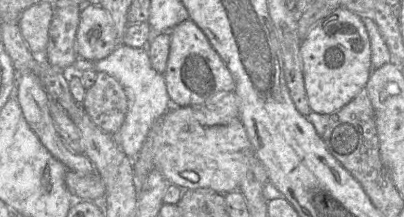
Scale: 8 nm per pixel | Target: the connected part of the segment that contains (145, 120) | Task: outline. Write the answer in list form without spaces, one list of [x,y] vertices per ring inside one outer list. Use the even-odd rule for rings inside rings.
[[[120,43],[107,57],[95,62],[94,70],[109,73],[124,88],[128,99],[128,111],[121,128],[113,134],[113,138],[123,152],[134,160],[151,128],[172,106],[165,77],[152,67],[147,47],[131,47],[124,43]]]

